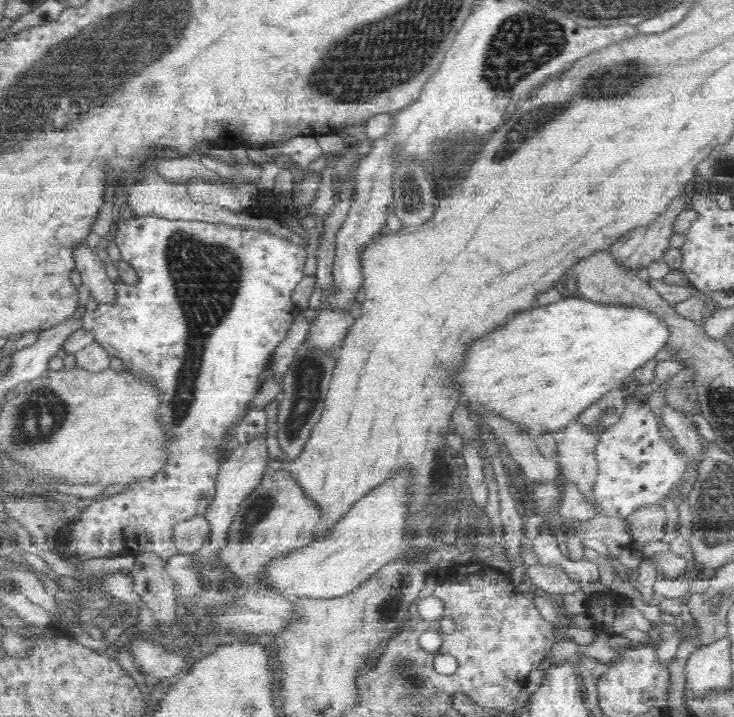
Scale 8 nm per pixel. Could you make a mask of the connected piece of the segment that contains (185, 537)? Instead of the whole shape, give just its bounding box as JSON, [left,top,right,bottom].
[174,515,212,554]

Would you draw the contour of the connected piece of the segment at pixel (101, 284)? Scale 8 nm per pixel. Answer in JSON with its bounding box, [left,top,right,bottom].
[76,246,118,306]

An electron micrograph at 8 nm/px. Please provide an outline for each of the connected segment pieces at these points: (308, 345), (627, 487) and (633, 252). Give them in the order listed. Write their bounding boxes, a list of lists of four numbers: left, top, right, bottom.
[[277,330,337,462],[594,396,691,520],[606,191,689,273]]

